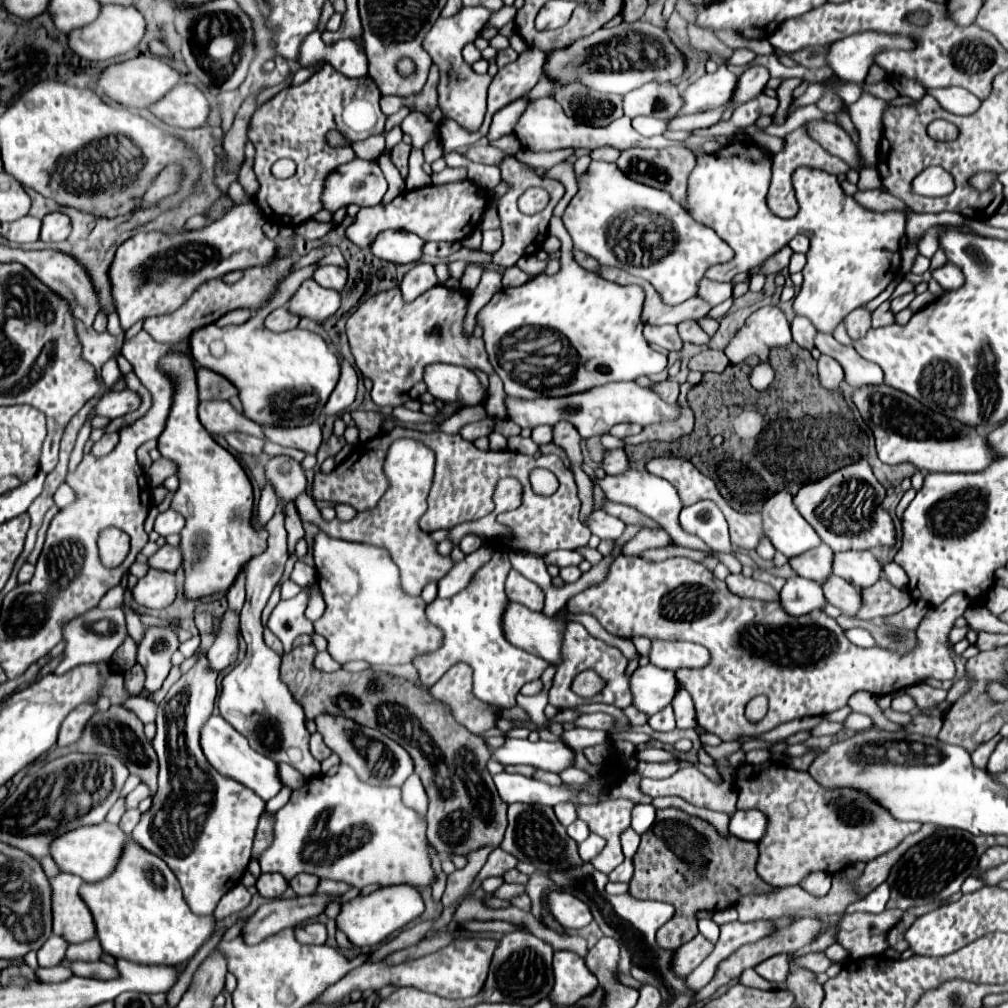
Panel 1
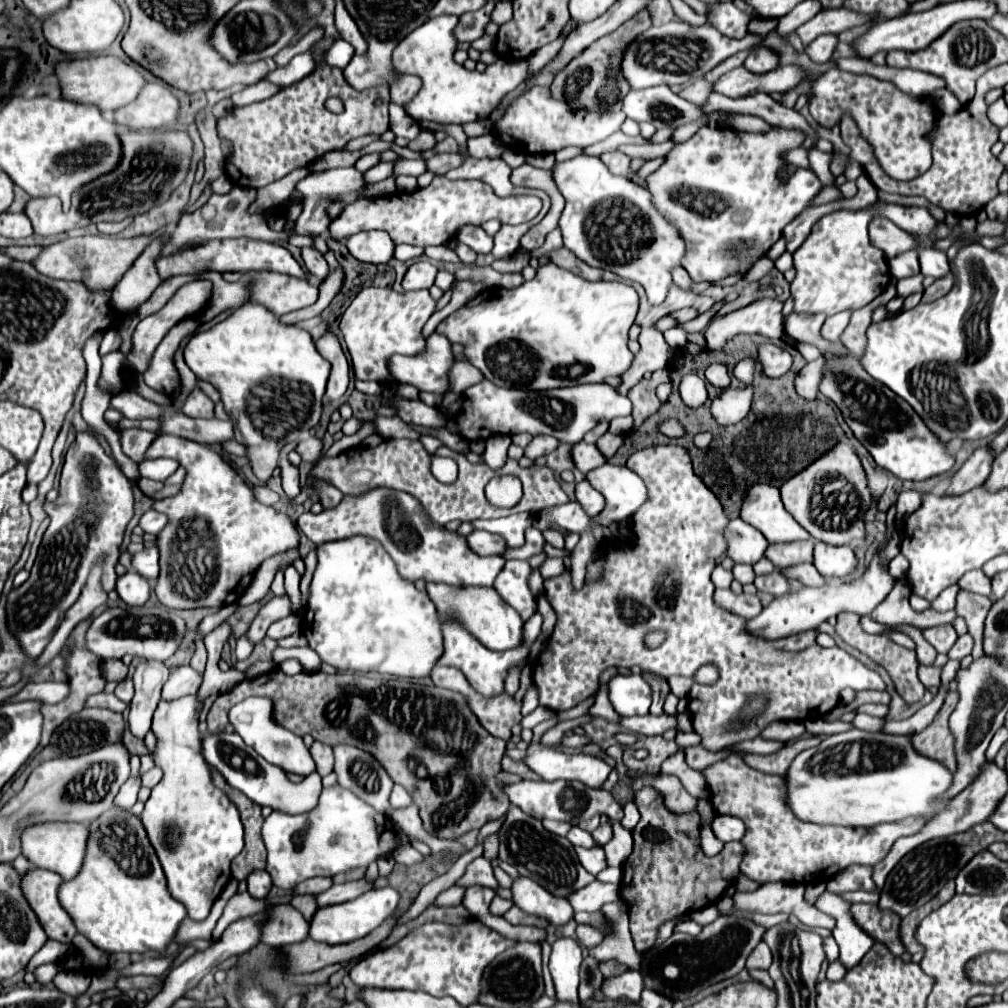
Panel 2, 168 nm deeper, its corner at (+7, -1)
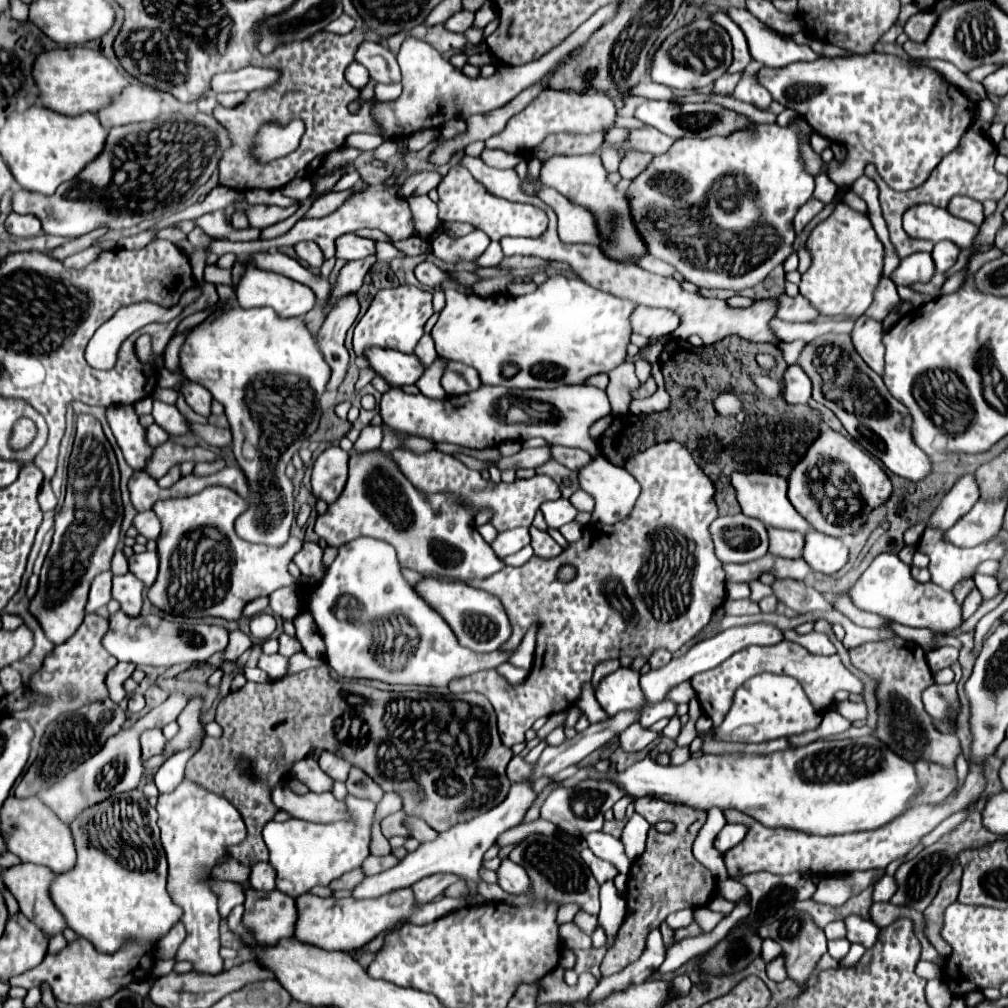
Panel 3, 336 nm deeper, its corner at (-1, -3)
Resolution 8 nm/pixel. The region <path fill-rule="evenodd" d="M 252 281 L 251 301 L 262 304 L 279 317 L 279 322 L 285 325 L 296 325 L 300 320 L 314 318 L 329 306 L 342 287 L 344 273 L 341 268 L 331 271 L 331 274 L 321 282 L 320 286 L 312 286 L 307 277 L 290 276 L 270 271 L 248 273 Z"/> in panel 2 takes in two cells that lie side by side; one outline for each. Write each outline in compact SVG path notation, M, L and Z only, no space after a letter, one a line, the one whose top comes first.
M341 268L331 271L331 274L321 282L319 286L319 298L318 301L309 308L300 309L289 314L279 316L279 322L285 325L296 325L296 322L300 320L308 320L308 318L314 318L323 310L329 306L332 299L336 297L340 287L342 287L344 273Z
M250 271L247 276L252 281L251 301L262 304L276 317L309 308L319 298L319 286L312 286L307 277L270 271Z

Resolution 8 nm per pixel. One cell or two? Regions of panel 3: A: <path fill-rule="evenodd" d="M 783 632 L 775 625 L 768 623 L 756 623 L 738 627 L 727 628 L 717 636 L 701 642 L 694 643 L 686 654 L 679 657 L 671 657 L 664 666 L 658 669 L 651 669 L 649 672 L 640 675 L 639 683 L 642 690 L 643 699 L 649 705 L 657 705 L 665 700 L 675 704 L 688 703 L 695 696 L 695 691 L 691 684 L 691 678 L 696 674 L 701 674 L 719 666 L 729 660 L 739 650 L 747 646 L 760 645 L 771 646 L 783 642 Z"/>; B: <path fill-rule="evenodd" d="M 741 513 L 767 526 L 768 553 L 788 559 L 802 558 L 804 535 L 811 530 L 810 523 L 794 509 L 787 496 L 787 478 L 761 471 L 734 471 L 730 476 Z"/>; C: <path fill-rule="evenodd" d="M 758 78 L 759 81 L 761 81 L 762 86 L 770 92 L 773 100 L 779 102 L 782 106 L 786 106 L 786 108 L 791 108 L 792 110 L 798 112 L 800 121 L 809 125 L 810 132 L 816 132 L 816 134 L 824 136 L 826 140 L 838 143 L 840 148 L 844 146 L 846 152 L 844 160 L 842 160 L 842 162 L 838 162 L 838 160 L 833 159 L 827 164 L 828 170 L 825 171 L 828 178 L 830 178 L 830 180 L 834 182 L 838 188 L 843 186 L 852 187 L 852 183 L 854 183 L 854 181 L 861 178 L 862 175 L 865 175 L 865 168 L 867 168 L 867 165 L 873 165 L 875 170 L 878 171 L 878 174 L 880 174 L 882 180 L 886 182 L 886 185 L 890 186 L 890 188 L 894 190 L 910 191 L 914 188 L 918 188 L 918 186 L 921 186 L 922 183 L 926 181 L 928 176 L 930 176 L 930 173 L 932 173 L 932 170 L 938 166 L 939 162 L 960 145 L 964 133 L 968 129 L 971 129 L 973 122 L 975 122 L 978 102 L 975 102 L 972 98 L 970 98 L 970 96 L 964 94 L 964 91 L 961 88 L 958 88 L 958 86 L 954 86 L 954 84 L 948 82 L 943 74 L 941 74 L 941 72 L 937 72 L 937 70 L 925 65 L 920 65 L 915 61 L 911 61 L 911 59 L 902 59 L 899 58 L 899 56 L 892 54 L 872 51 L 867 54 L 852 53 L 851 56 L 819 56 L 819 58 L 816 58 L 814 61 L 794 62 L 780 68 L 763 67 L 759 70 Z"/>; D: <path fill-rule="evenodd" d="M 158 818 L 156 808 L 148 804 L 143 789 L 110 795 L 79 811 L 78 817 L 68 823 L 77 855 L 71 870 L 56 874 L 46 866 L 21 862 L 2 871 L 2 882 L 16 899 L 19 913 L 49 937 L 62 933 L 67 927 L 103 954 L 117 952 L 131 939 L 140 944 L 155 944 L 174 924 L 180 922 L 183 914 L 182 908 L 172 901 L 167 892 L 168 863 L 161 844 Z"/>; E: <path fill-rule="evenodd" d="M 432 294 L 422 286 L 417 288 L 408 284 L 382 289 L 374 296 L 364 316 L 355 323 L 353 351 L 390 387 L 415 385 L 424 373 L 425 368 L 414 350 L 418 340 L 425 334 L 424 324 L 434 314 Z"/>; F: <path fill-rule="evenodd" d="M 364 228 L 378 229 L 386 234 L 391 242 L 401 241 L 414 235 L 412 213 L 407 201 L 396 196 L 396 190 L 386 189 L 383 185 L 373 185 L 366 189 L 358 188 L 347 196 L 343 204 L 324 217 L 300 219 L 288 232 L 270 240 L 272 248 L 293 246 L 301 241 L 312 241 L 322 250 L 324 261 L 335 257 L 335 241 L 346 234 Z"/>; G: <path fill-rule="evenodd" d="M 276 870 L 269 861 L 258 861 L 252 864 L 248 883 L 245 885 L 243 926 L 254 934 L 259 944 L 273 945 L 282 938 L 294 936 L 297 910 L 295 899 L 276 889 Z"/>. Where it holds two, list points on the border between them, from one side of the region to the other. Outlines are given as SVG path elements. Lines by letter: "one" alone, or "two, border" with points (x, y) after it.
A: two, border (690, 681), (687, 680), (676, 685), (665, 696), (666, 699)
B: two, border (767, 526), (773, 525), (785, 529), (793, 529), (803, 535)
C: one
D: two, border (57, 874), (49, 883), (47, 892), (51, 902), (63, 917), (67, 926)
E: two, border (413, 353), (385, 347), (369, 346), (362, 353), (363, 357)
F: one
G: two, border (248, 883), (259, 890), (275, 889)

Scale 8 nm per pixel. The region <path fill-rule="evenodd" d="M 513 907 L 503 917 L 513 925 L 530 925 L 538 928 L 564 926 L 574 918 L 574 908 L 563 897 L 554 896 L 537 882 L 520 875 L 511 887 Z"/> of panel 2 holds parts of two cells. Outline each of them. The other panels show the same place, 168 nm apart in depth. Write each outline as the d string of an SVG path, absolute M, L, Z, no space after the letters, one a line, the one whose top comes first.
M520 875L511 887L513 905L527 912L527 915L544 919L554 927L564 926L574 918L574 908L563 897L554 896L537 882Z
M515 905L508 912L505 912L503 915L504 919L507 920L508 923L513 925L530 925L530 926L538 926L538 928L546 928L548 923L544 919L538 919L536 916L527 915L527 912L519 909Z

